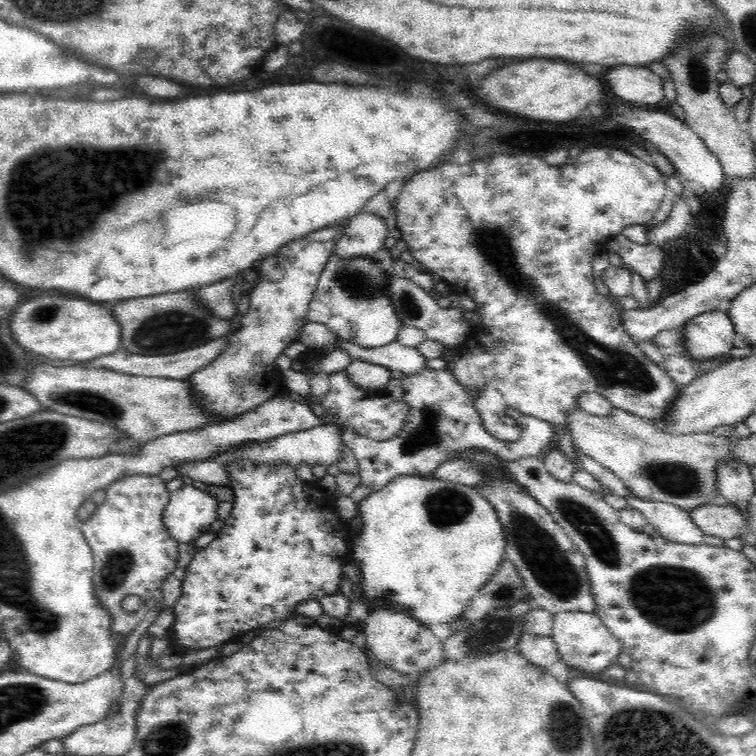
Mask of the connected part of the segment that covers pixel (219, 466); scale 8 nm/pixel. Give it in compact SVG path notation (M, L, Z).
M221 460L195 461L176 467L180 476L190 477L194 481L200 481L206 485L229 487L230 473Z

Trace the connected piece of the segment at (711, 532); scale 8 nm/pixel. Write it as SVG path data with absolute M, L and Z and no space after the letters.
M729 502L724 505L715 503L700 505L690 511L690 518L696 522L696 527L707 539L716 538L718 541L744 534L748 520L747 514L738 511Z

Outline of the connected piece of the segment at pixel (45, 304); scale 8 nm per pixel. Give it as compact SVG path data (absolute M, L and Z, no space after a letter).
M42 296L18 306L12 314L14 340L30 354L52 363L84 363L121 349L122 329L114 316L96 302Z

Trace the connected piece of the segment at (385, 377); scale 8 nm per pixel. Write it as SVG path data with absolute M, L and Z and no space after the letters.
M356 359L351 360L345 373L352 384L364 390L382 391L393 378L390 369Z

